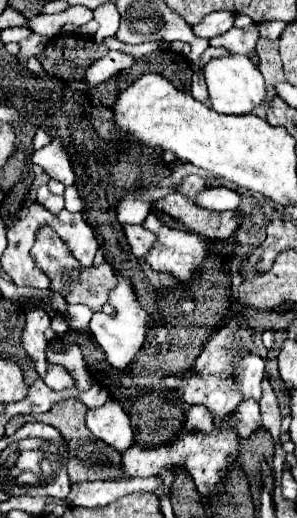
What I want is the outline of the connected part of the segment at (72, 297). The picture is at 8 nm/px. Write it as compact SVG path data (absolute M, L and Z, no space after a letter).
M48 224L40 226L40 230L36 234L36 242L30 250L30 256L36 262L36 266L50 278L50 290L64 296L64 300L68 304L86 304L88 308L98 312L108 302L108 288L112 288L112 284L116 284L112 266L108 262L102 262L98 266L88 266L88 268L82 266L72 256L68 244L64 244L64 240Z

